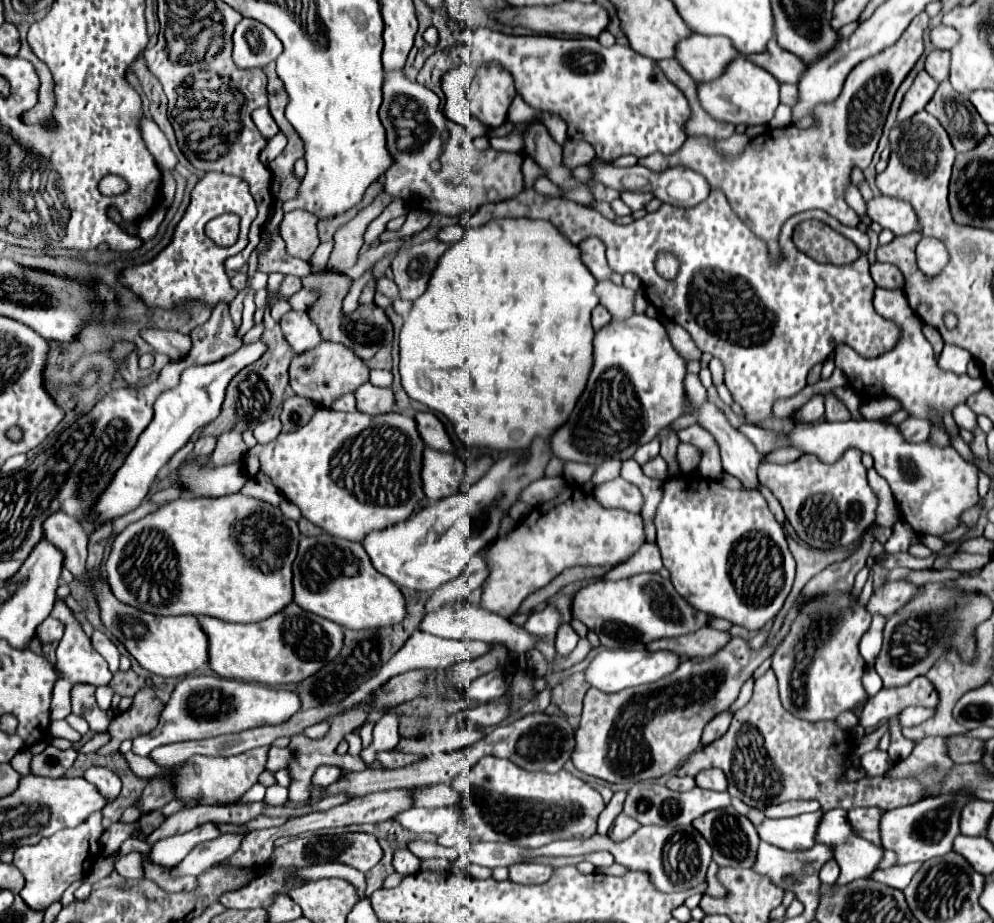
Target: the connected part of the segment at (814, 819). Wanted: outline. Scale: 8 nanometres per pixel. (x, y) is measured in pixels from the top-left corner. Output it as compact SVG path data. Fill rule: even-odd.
M824 809L788 819L764 819L764 823L758 825L756 829L762 841L768 841L770 845L776 845L780 849L788 851L810 849L812 845L816 845L816 835L822 815Z

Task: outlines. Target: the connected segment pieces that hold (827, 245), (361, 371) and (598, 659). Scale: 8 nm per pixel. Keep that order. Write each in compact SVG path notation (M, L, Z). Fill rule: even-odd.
M802 221L796 227L792 239L802 253L818 263L846 265L860 257L860 249L852 241L848 241L822 221Z
M322 341L320 345L294 355L290 363L290 387L296 395L314 401L320 407L330 407L344 393L354 393L370 377L368 365L356 357L356 353L334 341Z
M600 649L596 657L588 663L584 669L586 683L590 687L596 687L604 693L616 693L626 687L634 685L644 685L644 683L654 683L662 679L664 675L672 673L680 659L676 659L674 653L664 653L664 651L636 651L636 649Z

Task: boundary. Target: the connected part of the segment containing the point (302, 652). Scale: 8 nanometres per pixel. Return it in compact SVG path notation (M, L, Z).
M296 603L282 609L268 621L260 623L226 623L214 617L198 617L210 641L210 667L224 679L260 683L260 685L290 685L316 675L324 665L332 663L342 649L344 629L314 613L300 609Z

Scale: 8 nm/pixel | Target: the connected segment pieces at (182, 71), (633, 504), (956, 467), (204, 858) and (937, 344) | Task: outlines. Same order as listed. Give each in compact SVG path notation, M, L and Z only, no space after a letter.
M158 39L158 43L144 53L144 59L160 79L164 93L168 95L168 105L176 105L176 87L180 87L184 77L188 77L188 65L170 59L166 39Z
M616 477L612 481L596 485L592 495L604 507L616 507L616 509L628 509L628 511L640 513L640 509L644 505L640 489L622 477Z
M820 421L810 427L798 427L792 435L774 433L770 429L762 429L756 425L746 425L740 429L750 441L760 441L760 451L770 453L774 449L794 445L804 453L814 453L824 463L836 461L844 449L856 447L874 457L874 467L878 473L890 483L890 489L900 505L902 519L912 525L918 535L942 535L952 531L960 523L960 513L974 507L978 503L978 471L958 453L954 447L936 449L926 441L908 445L894 425L884 425L880 421L844 421L844 423L828 423Z
M224 833L218 839L196 845L196 849L192 849L184 857L184 861L174 869L174 873L194 875L194 877L200 875L210 865L216 865L216 863L232 857L238 851L238 847L242 845L244 837L246 837L246 833Z
M924 323L922 333L924 333L924 337L932 343L932 347L934 347L934 349L942 349L942 347L944 347L942 337L940 337L940 333L938 333L938 329L936 329L936 327L932 327L932 325L926 325L926 323Z

